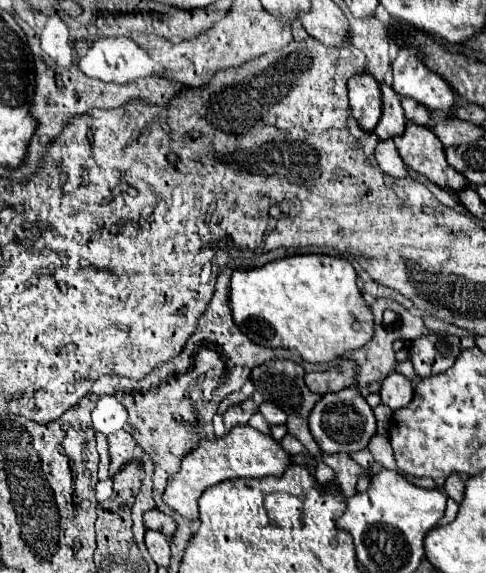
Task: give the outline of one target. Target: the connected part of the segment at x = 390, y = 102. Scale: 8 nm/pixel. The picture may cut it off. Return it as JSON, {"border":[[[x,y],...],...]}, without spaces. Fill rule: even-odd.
{"border":[[[380,85],[382,89],[382,117],[380,123],[376,125],[374,133],[380,139],[388,139],[388,137],[396,137],[402,135],[404,125],[406,125],[406,117],[404,117],[404,109],[400,103],[400,97],[394,93],[394,89],[390,85]]]}

